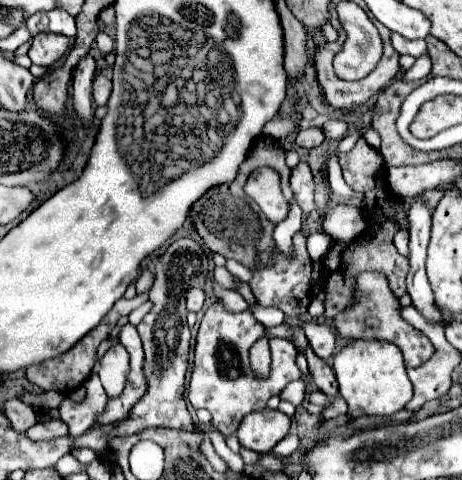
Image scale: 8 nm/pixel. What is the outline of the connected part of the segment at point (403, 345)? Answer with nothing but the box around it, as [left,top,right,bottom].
[334,272,436,368]

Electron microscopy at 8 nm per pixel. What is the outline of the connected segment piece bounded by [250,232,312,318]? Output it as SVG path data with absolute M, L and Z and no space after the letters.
M298 232L294 236L294 260L288 260L282 256L280 250L276 250L274 254L274 266L256 270L252 280L250 280L250 288L258 300L258 304L262 306L276 306L280 308L286 316L292 318L302 318L306 314L306 308L310 304L310 272L312 272L312 262L310 256L306 252L306 238Z

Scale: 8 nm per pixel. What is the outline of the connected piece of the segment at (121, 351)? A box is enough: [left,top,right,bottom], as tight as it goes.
[98,346,130,396]

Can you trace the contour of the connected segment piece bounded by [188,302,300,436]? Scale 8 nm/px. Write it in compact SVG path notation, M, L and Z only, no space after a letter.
M214 302L200 322L188 400L194 408L206 408L212 414L212 426L224 436L236 434L242 418L250 412L266 408L268 398L280 394L288 382L300 380L300 370L296 366L298 350L284 338L270 340L272 368L268 378L260 380L254 376L248 362L248 350L264 336L264 330L266 328L252 316L250 310L230 312L222 306L222 302Z

